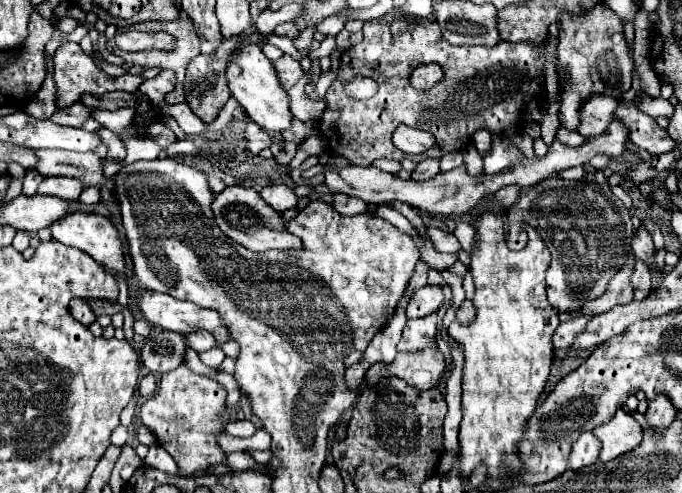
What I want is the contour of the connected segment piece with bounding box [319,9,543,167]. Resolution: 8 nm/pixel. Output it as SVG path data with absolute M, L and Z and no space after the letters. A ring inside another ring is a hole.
M393 9L379 19L367 21L363 41L341 53L337 79L327 89L327 109L319 121L332 153L347 157L359 167L369 167L381 157L401 161L405 155L391 143L391 135L401 123L431 131L437 147L449 145L449 151L467 147L477 129L505 133L523 125L525 103L543 85L539 45L499 41L495 47L453 47L443 39L435 19L423 19L413 31L393 35L389 25L401 15L399 9ZM427 63L441 65L443 79L429 91L417 91L409 85L409 75ZM357 75L377 81L379 91L375 97L357 101L345 93L345 81Z

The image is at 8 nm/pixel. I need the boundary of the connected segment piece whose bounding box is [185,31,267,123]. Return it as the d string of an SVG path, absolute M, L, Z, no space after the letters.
M241 33L237 37L231 37L231 39L225 39L221 43L221 47L217 49L215 55L199 55L195 57L189 67L187 67L187 81L185 81L185 93L187 93L187 105L191 107L191 111L201 117L205 123L211 123L221 107L225 105L225 101L231 97L231 91L229 91L229 83L225 79L225 67L229 63L229 59L233 59L233 55L237 55L247 43L251 45L263 45L267 41L267 35L263 33Z

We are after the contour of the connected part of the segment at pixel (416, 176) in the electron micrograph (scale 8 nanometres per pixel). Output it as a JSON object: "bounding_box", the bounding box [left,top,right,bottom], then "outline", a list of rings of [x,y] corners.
{"bounding_box":[411,159,439,181],"outline":[[[427,159],[417,165],[417,169],[411,173],[413,181],[427,181],[433,179],[439,173],[439,161],[437,159]]]}

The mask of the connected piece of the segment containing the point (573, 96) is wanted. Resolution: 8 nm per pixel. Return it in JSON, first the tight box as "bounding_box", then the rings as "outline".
{"bounding_box":[557,5,631,131],"outline":[[[595,5],[579,17],[561,15],[559,21],[559,47],[557,47],[557,73],[561,85],[561,115],[559,121],[571,131],[579,127],[579,109],[593,95],[615,95],[631,89],[631,67],[627,41],[623,37],[623,23],[615,11]]]}

